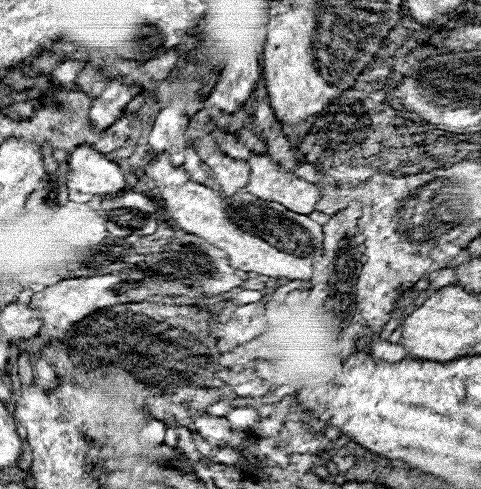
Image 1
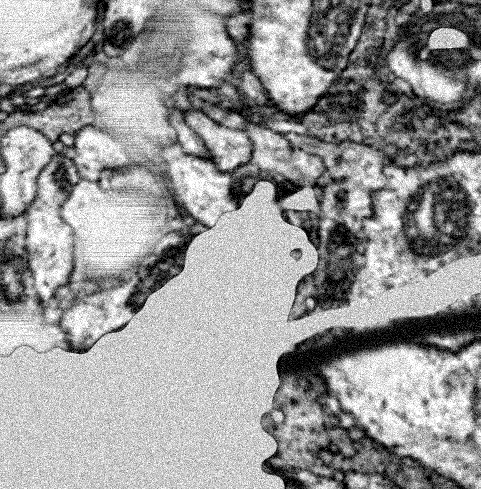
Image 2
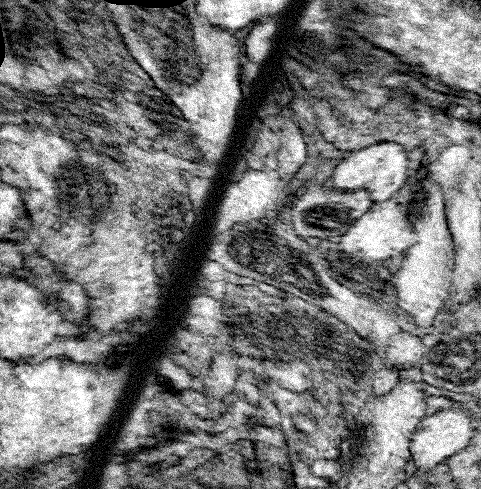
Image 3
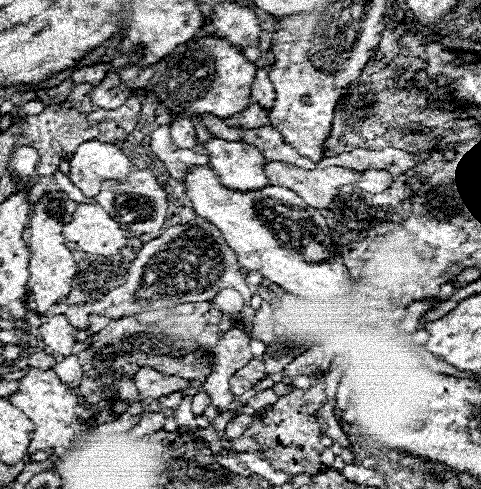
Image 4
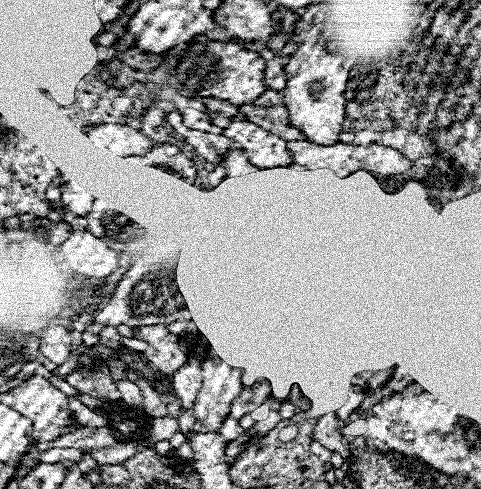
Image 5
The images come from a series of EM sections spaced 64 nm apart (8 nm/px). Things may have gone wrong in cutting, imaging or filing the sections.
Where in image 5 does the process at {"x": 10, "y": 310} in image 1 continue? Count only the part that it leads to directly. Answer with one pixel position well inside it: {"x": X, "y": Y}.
{"x": 55, "y": 343}

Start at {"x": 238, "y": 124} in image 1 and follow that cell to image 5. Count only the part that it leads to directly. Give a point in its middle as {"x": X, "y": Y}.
{"x": 270, "y": 98}

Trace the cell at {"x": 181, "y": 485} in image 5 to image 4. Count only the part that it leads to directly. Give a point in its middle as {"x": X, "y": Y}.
{"x": 184, "y": 467}

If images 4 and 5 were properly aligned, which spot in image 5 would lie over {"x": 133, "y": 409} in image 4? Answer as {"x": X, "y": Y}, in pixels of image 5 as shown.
{"x": 124, "y": 426}

